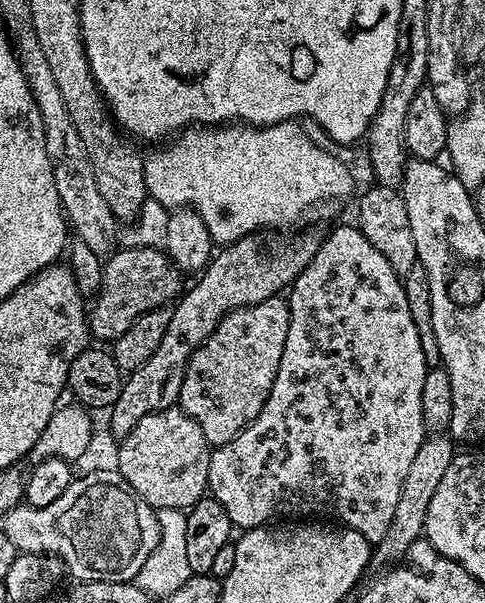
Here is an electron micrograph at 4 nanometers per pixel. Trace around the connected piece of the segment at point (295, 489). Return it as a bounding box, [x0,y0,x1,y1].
[208,226,429,546]

